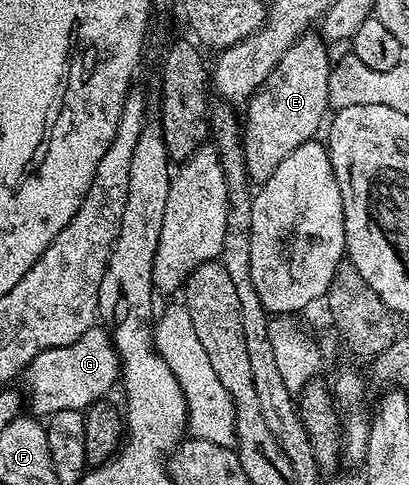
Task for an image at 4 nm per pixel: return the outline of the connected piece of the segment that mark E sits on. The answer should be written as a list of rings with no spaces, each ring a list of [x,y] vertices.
[[[307,32],[299,36],[292,48],[280,56],[280,64],[272,68],[268,80],[264,80],[260,89],[245,103],[242,151],[251,183],[266,182],[291,152],[296,152],[300,144],[311,141],[321,126],[323,129],[326,110],[330,106],[332,69],[332,57],[325,45],[327,43],[317,33]]]

